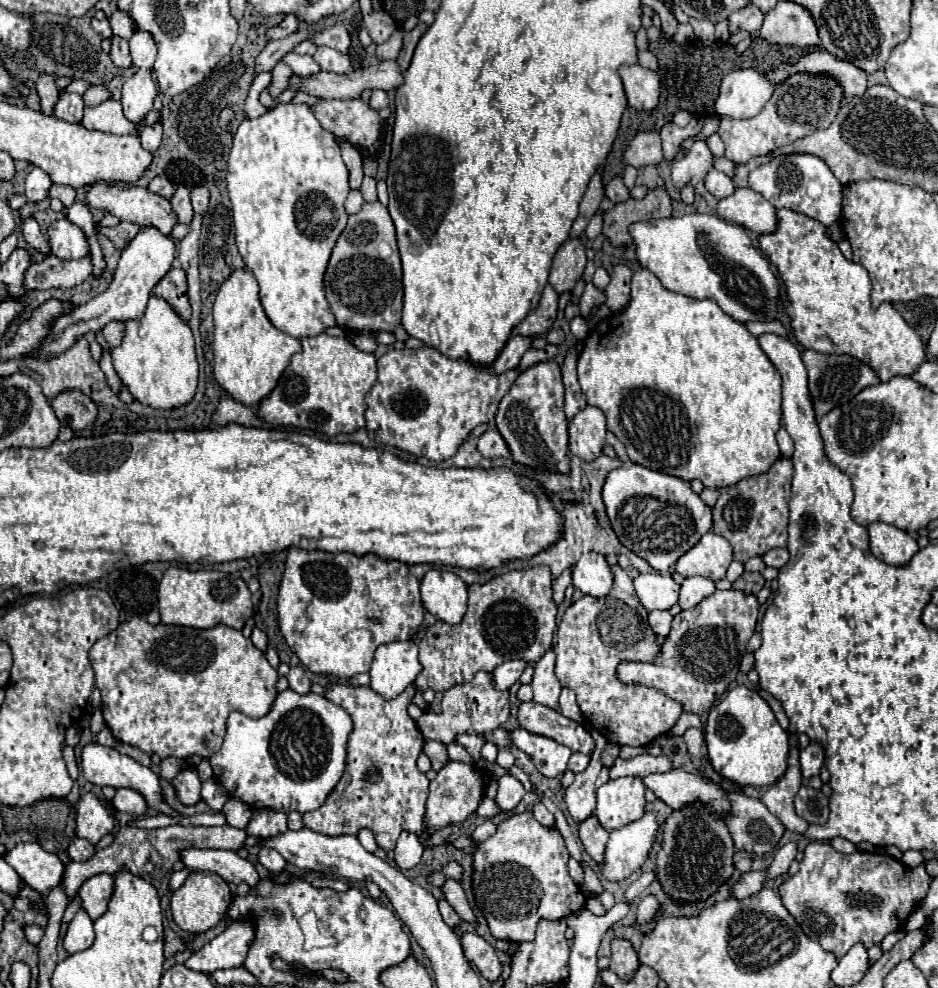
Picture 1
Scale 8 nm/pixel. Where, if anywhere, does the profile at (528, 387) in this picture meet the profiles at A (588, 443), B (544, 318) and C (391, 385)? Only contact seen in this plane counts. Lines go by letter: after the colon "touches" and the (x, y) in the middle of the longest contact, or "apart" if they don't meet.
A: touches (568, 437)
B: apart
C: touches (505, 395)

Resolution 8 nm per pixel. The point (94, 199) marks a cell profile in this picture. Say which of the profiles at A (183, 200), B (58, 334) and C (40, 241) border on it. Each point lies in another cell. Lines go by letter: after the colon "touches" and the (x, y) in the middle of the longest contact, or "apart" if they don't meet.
A: touches (174, 210)
B: touches (157, 228)
C: apart

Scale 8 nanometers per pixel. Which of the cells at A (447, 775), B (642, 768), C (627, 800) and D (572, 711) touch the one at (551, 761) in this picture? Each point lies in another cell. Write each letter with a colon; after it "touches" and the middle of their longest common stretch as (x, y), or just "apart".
A: apart
B: apart
C: apart
D: apart

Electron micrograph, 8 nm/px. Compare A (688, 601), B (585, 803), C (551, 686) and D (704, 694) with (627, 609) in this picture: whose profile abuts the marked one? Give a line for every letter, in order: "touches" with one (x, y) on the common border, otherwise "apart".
A: apart
B: touches (600, 733)
C: touches (554, 669)
D: touches (646, 684)

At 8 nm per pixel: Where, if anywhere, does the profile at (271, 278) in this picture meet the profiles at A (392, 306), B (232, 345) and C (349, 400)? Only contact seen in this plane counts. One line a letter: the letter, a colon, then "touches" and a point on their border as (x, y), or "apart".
A: touches (325, 273)
B: touches (265, 311)
C: touches (312, 335)

